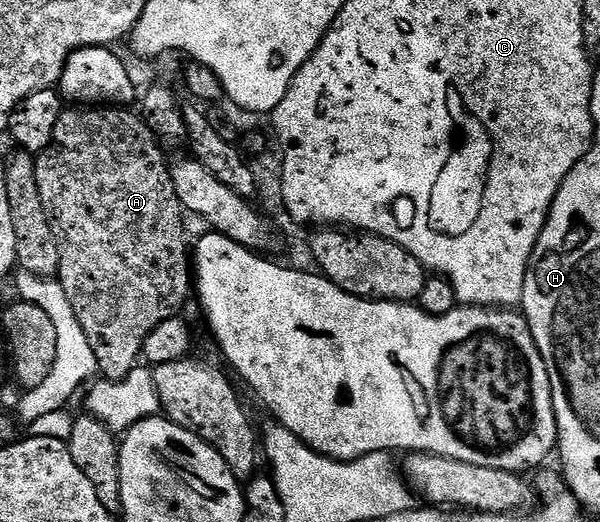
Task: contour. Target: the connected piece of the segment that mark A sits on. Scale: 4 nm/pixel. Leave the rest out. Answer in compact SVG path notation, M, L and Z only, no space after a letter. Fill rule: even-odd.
M67 107L61 119L57 119L57 127L53 131L51 145L35 157L37 186L44 204L45 215L48 216L49 227L55 236L57 251L60 252L60 265L57 274L59 286L65 291L69 303L73 307L73 315L77 315L77 323L81 331L89 339L89 347L93 347L93 355L99 364L99 373L106 380L120 381L129 375L131 369L140 364L143 356L143 344L153 331L153 327L161 327L165 319L173 319L184 311L183 300L193 293L193 265L189 260L189 241L183 238L183 217L185 210L177 199L177 191L173 191L171 165L163 158L164 150L155 136L147 130L138 112L130 113L127 107Z

